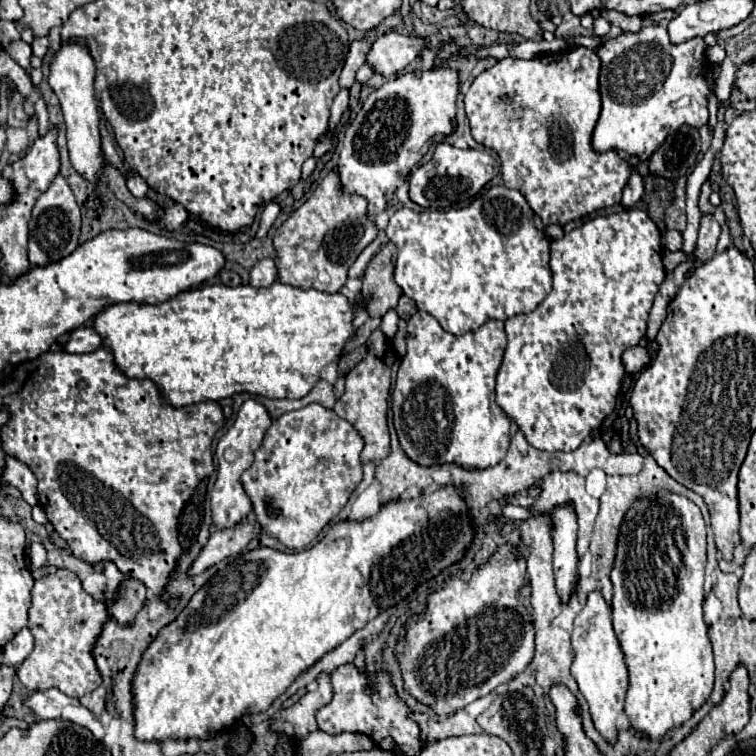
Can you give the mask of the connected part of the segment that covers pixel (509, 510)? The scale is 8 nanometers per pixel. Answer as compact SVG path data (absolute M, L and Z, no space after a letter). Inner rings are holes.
M507 504L505 507L502 508L503 515L513 521L523 521L526 520L530 515L530 509L515 506L512 504Z

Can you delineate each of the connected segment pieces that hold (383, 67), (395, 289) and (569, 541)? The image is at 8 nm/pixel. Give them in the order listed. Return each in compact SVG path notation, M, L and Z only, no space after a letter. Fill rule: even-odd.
M386 33L376 39L376 47L368 53L368 65L374 67L376 73L396 75L404 67L408 67L416 57L420 57L426 41L416 35L416 47L408 47L408 37L400 33Z
M388 243L384 249L376 253L376 257L370 261L364 273L364 285L362 285L362 295L372 295L372 303L366 305L366 311L372 317L384 317L386 311L394 309L402 289L394 283L392 271L394 271L394 259L396 247L394 243Z
M558 507L552 511L554 521L554 575L562 601L572 595L576 575L576 515L572 507Z

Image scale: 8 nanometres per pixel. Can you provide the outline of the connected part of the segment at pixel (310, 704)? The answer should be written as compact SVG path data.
M322 673L318 677L318 683L320 683L318 691L310 691L292 707L282 709L278 719L272 717L272 729L282 731L282 733L292 735L292 737L300 737L300 739L312 731L316 731L318 725L316 725L314 715L322 705L326 705L332 699L330 677L326 673Z

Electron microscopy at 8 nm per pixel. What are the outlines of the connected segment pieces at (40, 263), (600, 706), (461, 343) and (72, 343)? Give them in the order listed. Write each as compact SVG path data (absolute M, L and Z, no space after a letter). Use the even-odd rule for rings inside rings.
M56 175L52 185L38 197L32 219L30 219L30 237L28 237L28 259L34 267L46 267L46 263L56 263L64 259L78 247L80 237L80 207L76 205L74 193L62 175Z
M592 591L580 615L574 619L572 629L572 675L580 687L580 693L586 697L592 713L592 721L600 735L614 743L616 741L616 717L624 707L624 695L628 689L628 669L620 649L620 641L612 629L612 609L604 601L600 591Z
M426 311L408 321L408 353L398 369L392 393L394 427L404 453L420 465L458 463L482 469L504 459L510 447L512 419L496 403L496 373L506 349L504 321L486 321L480 329L452 335Z
M78 327L72 331L70 341L64 345L68 353L86 353L86 351L98 351L102 347L102 339L94 335L92 327Z

